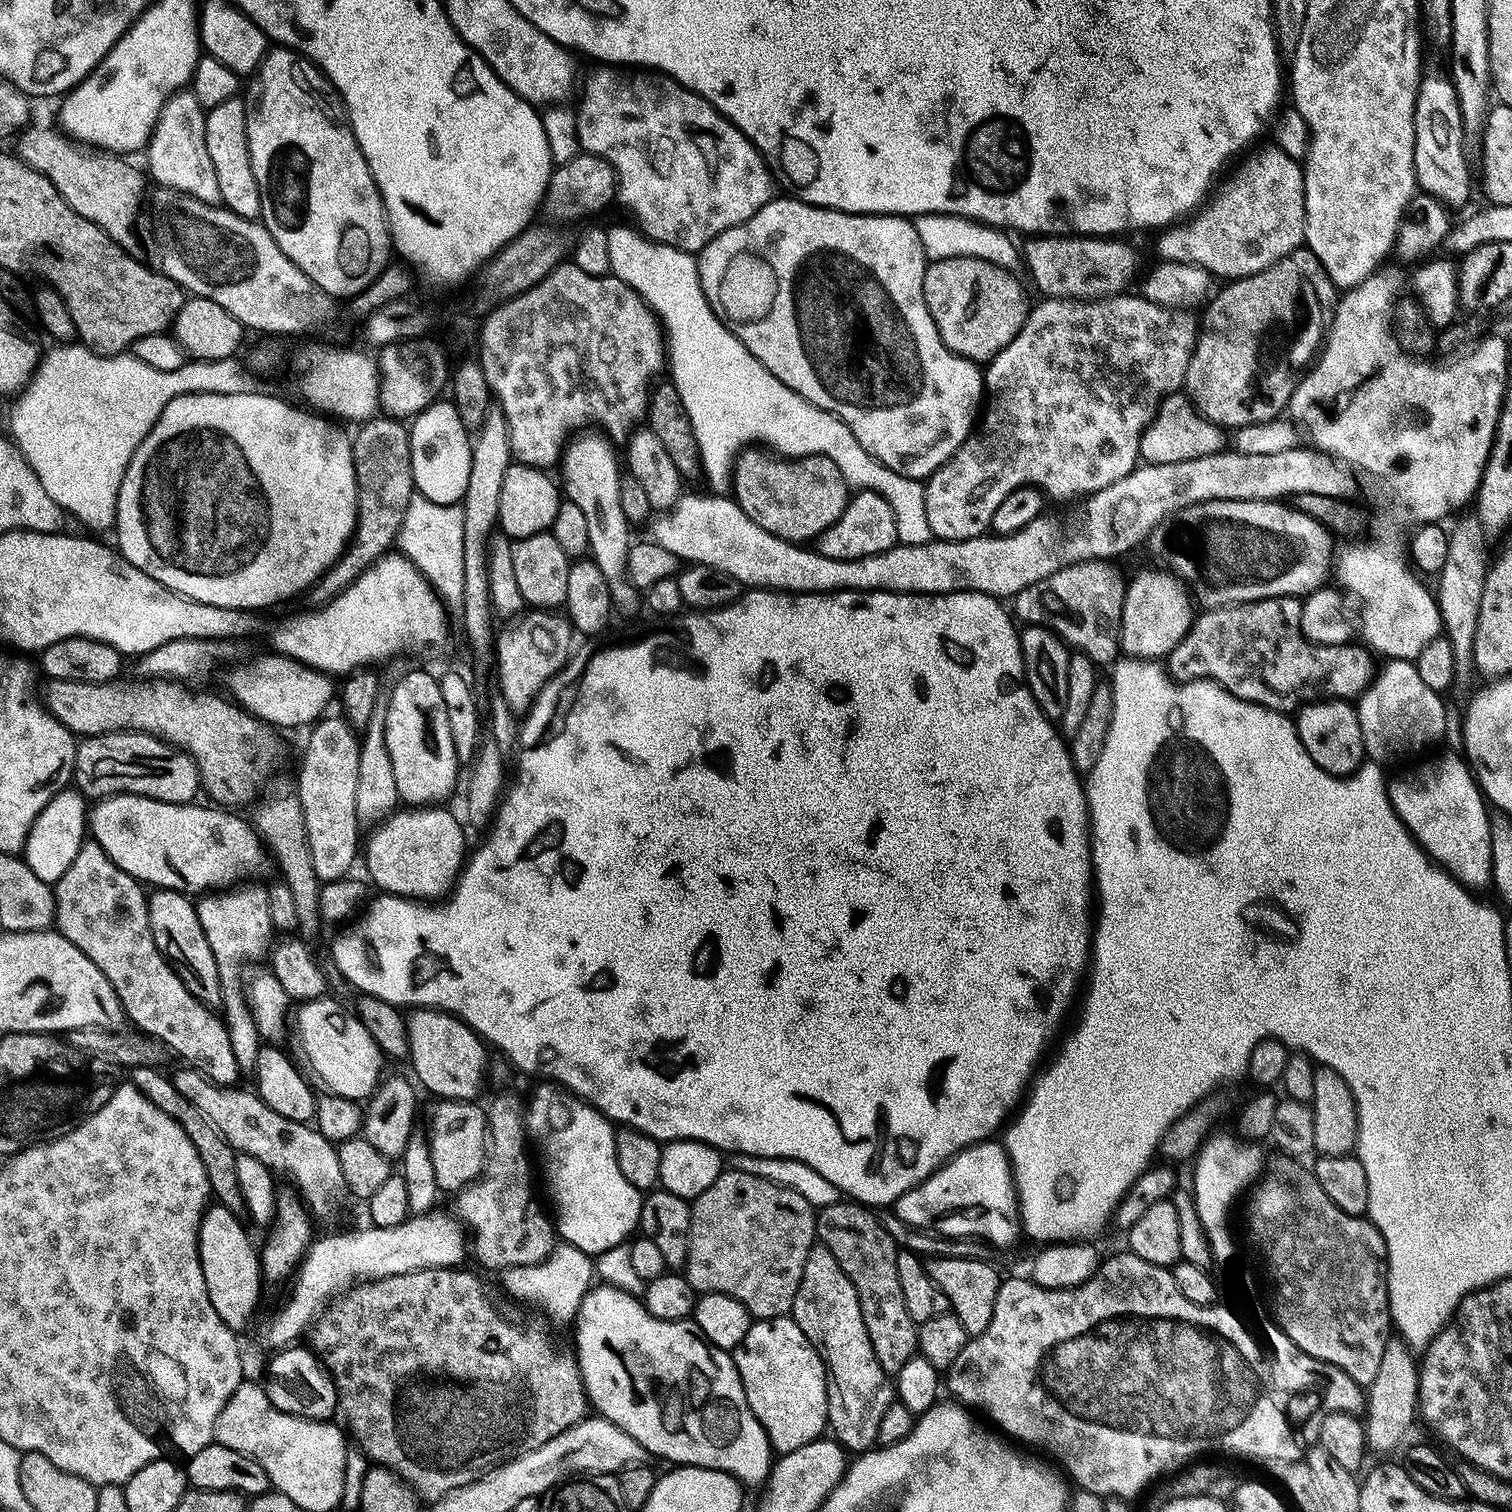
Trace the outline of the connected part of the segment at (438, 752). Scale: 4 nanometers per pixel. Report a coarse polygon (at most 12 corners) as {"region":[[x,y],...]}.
{"region":[[408,672],[386,699],[399,799],[439,805],[462,768],[439,679]]}

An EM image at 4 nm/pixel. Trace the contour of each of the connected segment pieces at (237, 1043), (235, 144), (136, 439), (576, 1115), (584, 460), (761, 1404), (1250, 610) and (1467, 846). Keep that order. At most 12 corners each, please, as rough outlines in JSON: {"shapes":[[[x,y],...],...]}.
{"shapes":[[[260,882],[195,901],[217,962],[234,1062],[255,1073],[260,1031],[244,964],[274,943]],[[240,96],[207,109],[220,204],[260,214]],[[58,344],[9,435],[73,519],[115,525],[174,397],[248,393],[237,357],[160,371]],[[551,1082],[526,1104],[563,1243],[597,1258],[639,1229],[617,1129]],[[581,430],[564,445],[562,492],[582,509],[590,559],[613,605],[641,607],[628,579],[634,537],[613,441]],[[791,1315],[732,1353],[747,1404],[784,1455],[821,1437],[827,1367]],[[1301,601],[1201,611],[1166,658],[1285,714],[1355,701],[1378,672],[1356,642],[1313,644]],[[1463,755],[1387,781],[1429,860],[1492,884],[1492,821]]]}

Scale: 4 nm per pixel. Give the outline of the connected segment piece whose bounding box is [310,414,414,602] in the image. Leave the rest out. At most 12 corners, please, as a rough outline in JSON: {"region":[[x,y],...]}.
{"region":[[407,423],[351,437],[356,530],[316,581],[334,599],[393,551],[414,494]]}

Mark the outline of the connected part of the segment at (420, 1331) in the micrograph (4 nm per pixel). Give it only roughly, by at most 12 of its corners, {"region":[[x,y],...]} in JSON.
{"region":[[472,1272],[306,1333],[355,1447],[435,1502],[573,1428],[571,1351]]}

